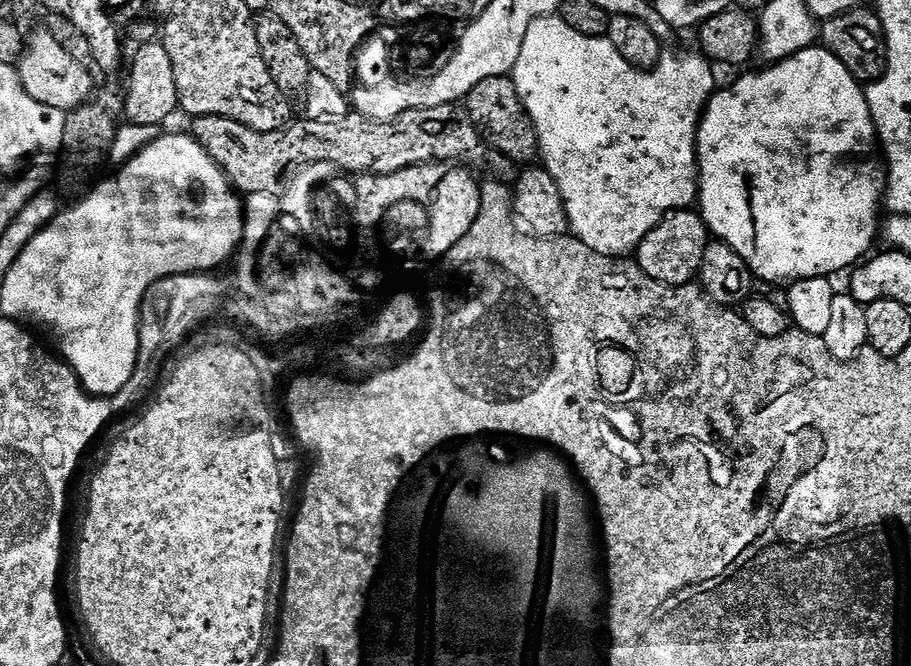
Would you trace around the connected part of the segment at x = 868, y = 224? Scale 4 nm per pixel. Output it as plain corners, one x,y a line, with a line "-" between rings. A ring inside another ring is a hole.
813,46
802,50
798,54
794,54
788,60
781,60
775,66
768,66
765,72
756,72
753,76
744,76
737,82
733,88
728,88
717,91
708,103
703,112
703,117
700,119
700,129
697,132
697,156
699,158
699,197
698,197
698,211
704,218
704,223
707,224
709,233
719,243
729,244
738,254
742,254
742,258
751,269
753,277
757,281
772,280
768,282
784,282
780,280
788,280
787,282
795,282
797,280
809,280
810,278
818,278
819,276
825,278
835,277
835,272
847,273
853,266
859,265
873,251
872,243
875,242
876,236
878,240
878,224
876,228
876,219
880,216
880,208
882,212
882,172
875,168
872,164
859,164
858,161
863,156
868,156
872,152
872,147
877,147
878,135
876,133
876,123
872,120
872,111
868,105
867,91
862,87
861,81
854,78
854,74
850,74
850,70
846,70
846,66
842,66
842,62
837,58
829,48
823,46

